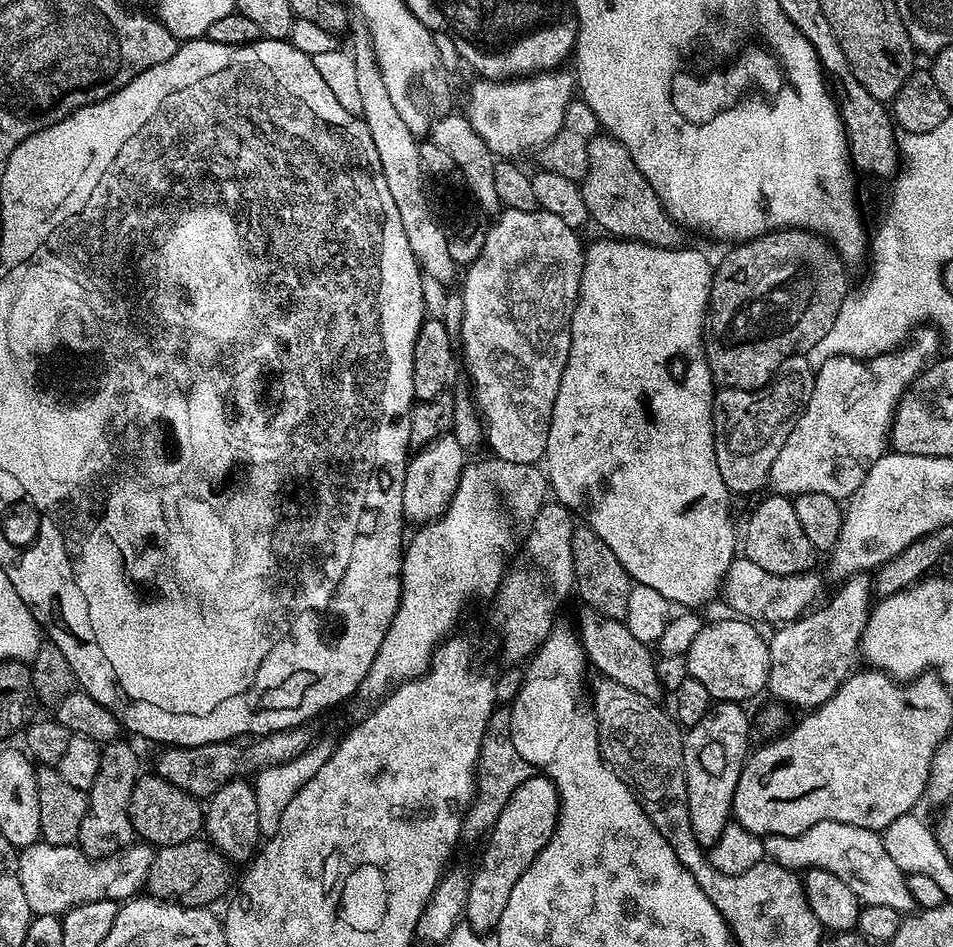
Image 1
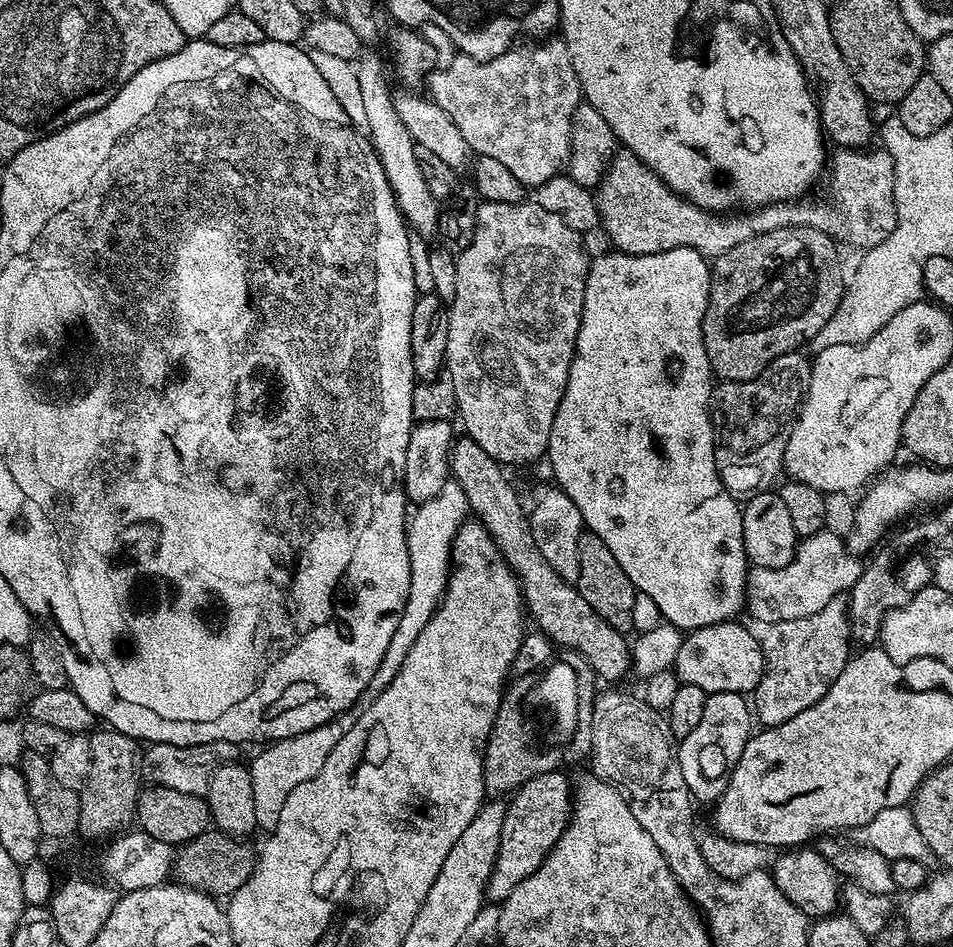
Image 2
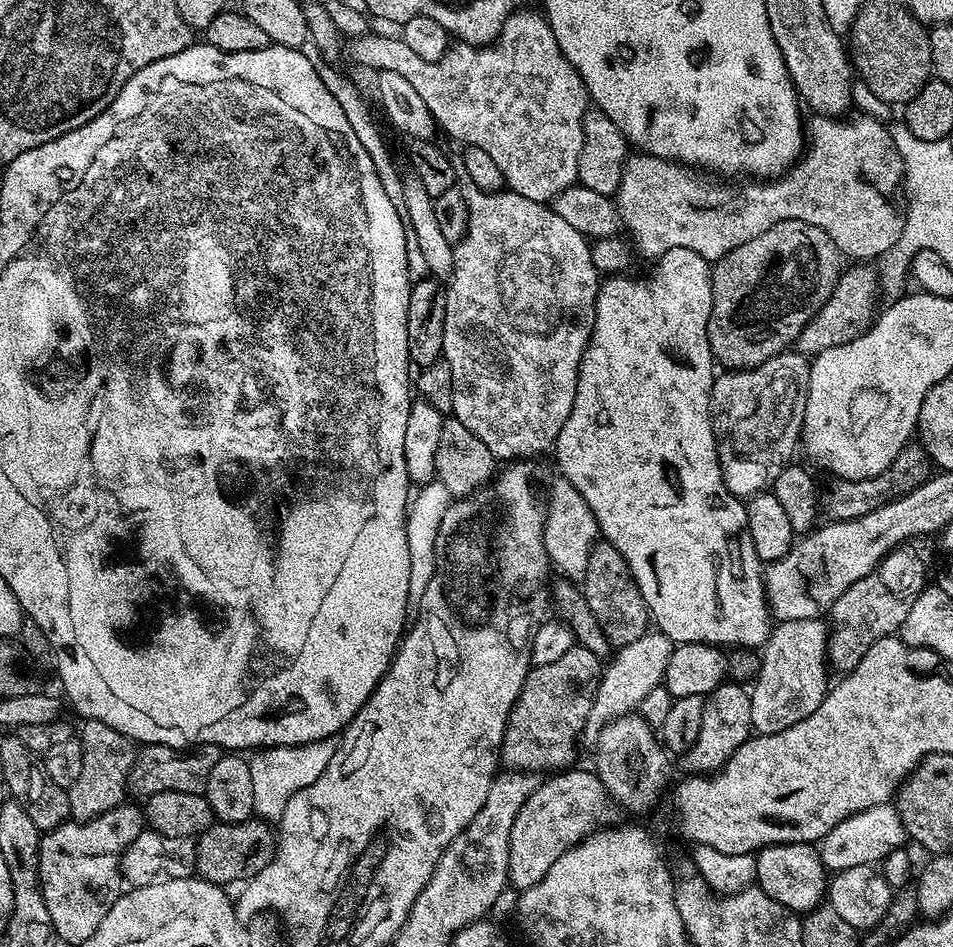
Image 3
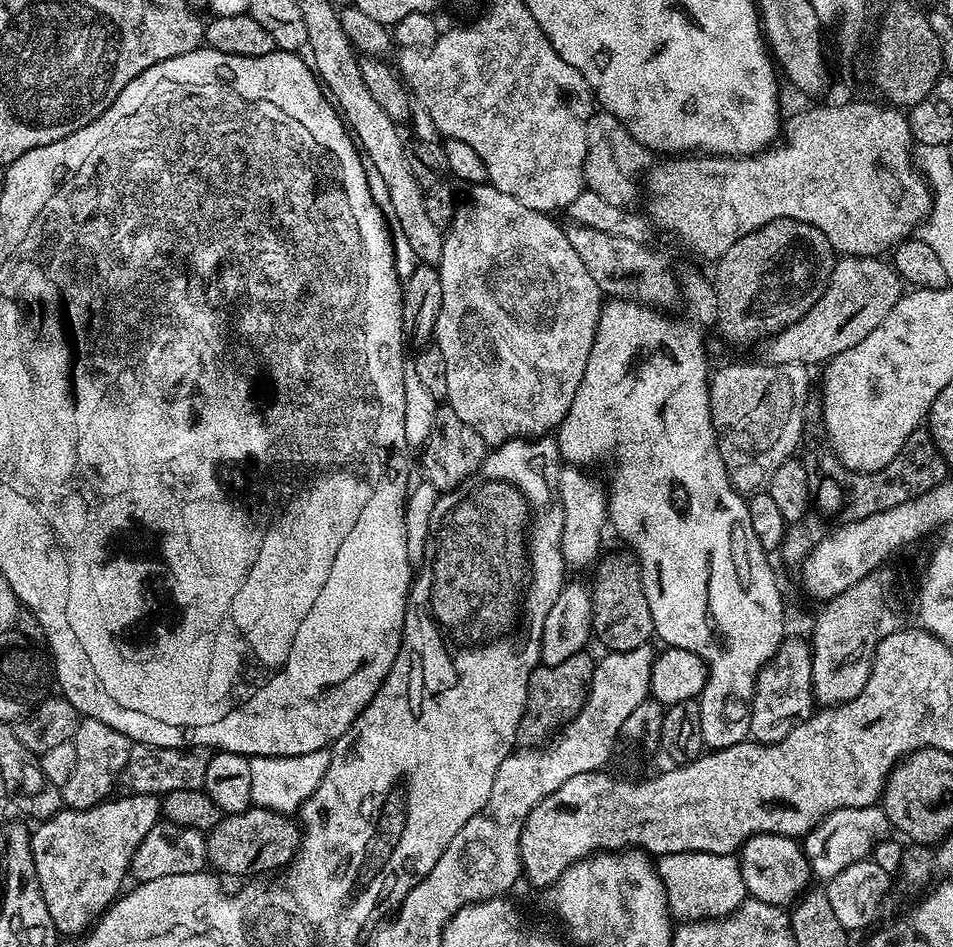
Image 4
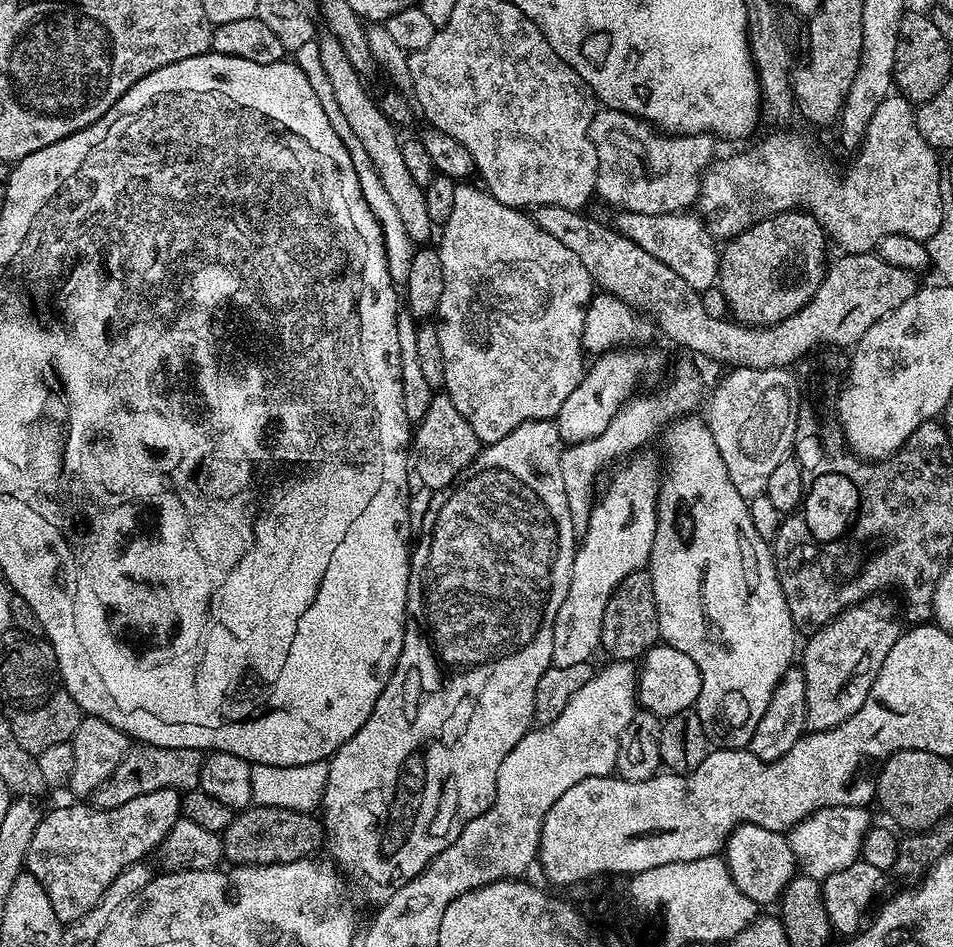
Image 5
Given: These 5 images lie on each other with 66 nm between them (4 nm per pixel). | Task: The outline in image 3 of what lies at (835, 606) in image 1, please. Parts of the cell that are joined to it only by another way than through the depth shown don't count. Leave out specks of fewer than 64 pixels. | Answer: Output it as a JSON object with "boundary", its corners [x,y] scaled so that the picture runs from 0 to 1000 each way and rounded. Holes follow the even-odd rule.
{"boundary":[[[864,654],[821,655],[811,662],[795,693],[793,723],[787,727],[789,768],[799,777],[816,775],[842,758],[850,758],[871,725],[869,710],[870,660]]]}

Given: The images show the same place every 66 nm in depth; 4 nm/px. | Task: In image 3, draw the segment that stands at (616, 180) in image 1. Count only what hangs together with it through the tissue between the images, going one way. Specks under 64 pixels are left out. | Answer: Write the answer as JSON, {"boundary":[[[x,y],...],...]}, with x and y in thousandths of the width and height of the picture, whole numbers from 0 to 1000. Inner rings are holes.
{"boundary":[[[857,122],[851,124],[852,128],[846,131],[846,159],[841,168],[836,169],[822,186],[817,188],[807,189],[805,192],[781,192],[776,200],[769,207],[764,207],[760,211],[760,201],[753,194],[746,194],[743,190],[738,190],[738,185],[731,184],[729,181],[723,180],[719,174],[708,172],[704,169],[696,169],[689,165],[679,163],[660,164],[659,170],[655,173],[653,180],[653,192],[648,196],[644,208],[644,214],[648,226],[651,227],[652,238],[656,242],[660,241],[658,252],[667,257],[667,262],[676,270],[684,270],[690,272],[695,268],[699,268],[699,264],[711,264],[719,262],[720,264],[728,264],[737,273],[750,277],[756,275],[762,268],[766,268],[766,264],[770,264],[774,260],[779,260],[779,256],[787,256],[787,251],[795,251],[795,247],[801,247],[804,243],[808,243],[808,239],[812,239],[822,232],[836,232],[837,234],[846,234],[850,239],[858,239],[858,243],[863,243],[867,247],[871,247],[871,251],[875,256],[875,260],[879,260],[882,271],[889,272],[894,277],[919,277],[927,270],[930,264],[934,264],[944,254],[944,248],[949,242],[949,224],[946,215],[940,212],[940,206],[945,206],[946,195],[949,193],[949,176],[946,175],[946,167],[942,163],[942,158],[936,149],[936,140],[933,132],[927,131],[923,127],[918,127],[915,122],[898,122],[895,127],[891,125],[881,125],[875,122]]]}

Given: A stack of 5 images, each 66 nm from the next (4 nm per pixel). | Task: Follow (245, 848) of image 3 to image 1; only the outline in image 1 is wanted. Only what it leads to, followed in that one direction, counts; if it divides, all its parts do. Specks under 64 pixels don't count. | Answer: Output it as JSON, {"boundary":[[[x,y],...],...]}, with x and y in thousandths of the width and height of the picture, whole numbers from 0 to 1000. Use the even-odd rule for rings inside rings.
{"boundary":[[[207,885],[187,889],[187,893],[165,894],[163,901],[153,942],[165,950],[178,950],[197,959],[212,959],[222,957],[226,950],[234,951],[244,941],[244,909],[234,904],[217,886]]]}

